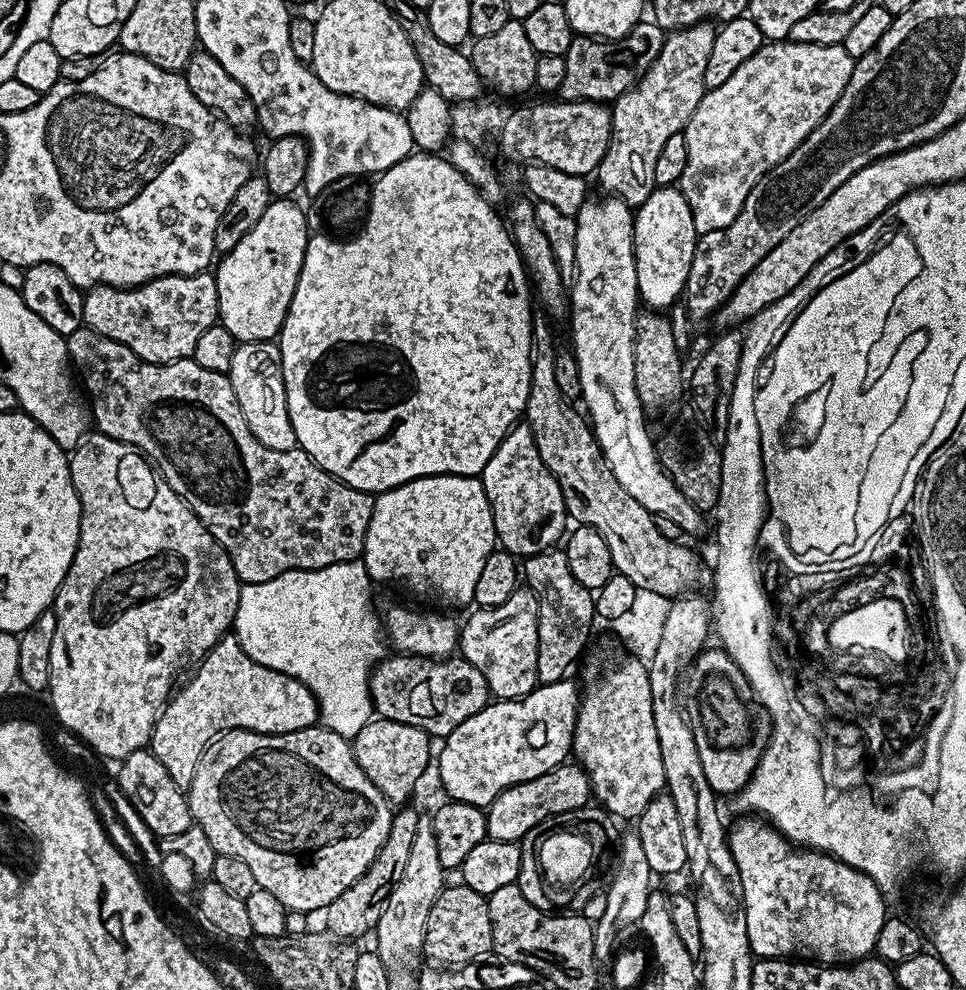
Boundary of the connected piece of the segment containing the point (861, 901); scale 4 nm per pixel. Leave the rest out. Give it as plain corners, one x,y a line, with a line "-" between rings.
767,819
740,820
728,832
728,849
740,875
740,895
746,914
746,934
756,958
799,958
829,966
867,960
876,951
878,930
886,919
885,893
864,872
825,852
797,846

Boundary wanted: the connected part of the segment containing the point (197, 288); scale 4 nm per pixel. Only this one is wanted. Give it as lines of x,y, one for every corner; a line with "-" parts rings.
205,270
193,276
163,276
137,288
98,284
84,292
84,324
114,342
122,342
151,364
187,360
198,338
220,315
215,275

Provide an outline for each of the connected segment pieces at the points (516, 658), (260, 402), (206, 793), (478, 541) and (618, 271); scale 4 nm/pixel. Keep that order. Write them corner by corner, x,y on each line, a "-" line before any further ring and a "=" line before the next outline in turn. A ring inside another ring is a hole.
520,586
514,594
510,594
510,598
506,598
506,602
502,602
493,608
477,607
476,612
472,612
468,616
468,621
462,624
460,628
460,642
458,652
463,659
469,660
474,666
478,666
478,671
482,673
482,678
486,678
486,686
489,693
496,700
521,700
526,694
533,692
538,687
536,675
538,674
538,618
540,617
540,597
531,587
=
249,340
237,343
234,362
226,373
232,380
234,394
250,434
270,450
290,450
297,447
294,426
290,426
290,414
286,406
286,386
282,374
282,358
279,343
271,340
=
323,726
294,730
277,736
239,730
217,736
202,754
194,770
194,782
187,788
186,795
194,823
206,833
206,838
210,838
210,846
214,846
216,853
246,862
247,868
254,874
257,888
270,890
270,894
274,894
274,898
278,898
278,902
282,902
282,906
289,912
309,914
315,914
316,911
319,913
327,908
330,902
334,902
334,898
338,898
338,894
342,894
342,890
350,890
350,886
354,886
354,882
358,882
358,878
366,874
370,862
374,862
378,850
382,850
386,834
390,834
390,822
394,815
393,805
388,803
382,790
378,790
378,786
374,786
374,782
366,778
362,766
358,766
349,737
334,734
334,730
=
423,476
375,497
362,562
377,585
397,584
400,588
409,588
424,600
456,608
459,604
473,603
482,565
497,544
494,518
483,479
474,476
=
600,194
597,195
597,197
597,200
595,200
595,198
585,200
575,217
576,233
578,234
578,242
574,246
576,270
574,273
574,279
570,284
570,296
572,292
572,340
570,339
570,344
574,349
576,356
578,374
581,375
582,404
586,409
587,419
592,425
592,432
596,435
596,440
600,443
600,448
604,452
606,462
610,466
614,478
618,478
618,486
622,486
622,490
626,490
626,494
630,494
630,498
635,498
641,506
646,506
646,510
651,512
653,516
671,518
671,520
682,529
685,537
691,538
691,536
696,536
703,530
704,520
706,520
705,513
698,511
690,502
690,498
686,498
686,494
682,494
682,490
678,490
678,486
674,486
674,482
667,476
667,474
665,474
664,467
662,467
660,459
656,456
656,446
653,433
648,433
648,424
644,421
646,409
638,398
638,390
636,389
636,383
634,382
634,342
636,341
636,317
638,315
638,307
636,308
636,304
639,305
641,303
640,291
638,290
636,255
634,254
634,226
632,225
634,208
633,205
628,204
624,200
619,200
617,196

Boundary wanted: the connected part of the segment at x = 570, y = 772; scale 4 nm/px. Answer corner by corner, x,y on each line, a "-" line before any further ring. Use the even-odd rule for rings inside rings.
575,762
559,764
554,770
542,774
538,778
530,778
530,782
512,784
486,809
488,817
487,839
501,840
502,842
519,842
524,835
543,820
552,816
573,812
579,808
589,807
593,799
592,787
584,769

